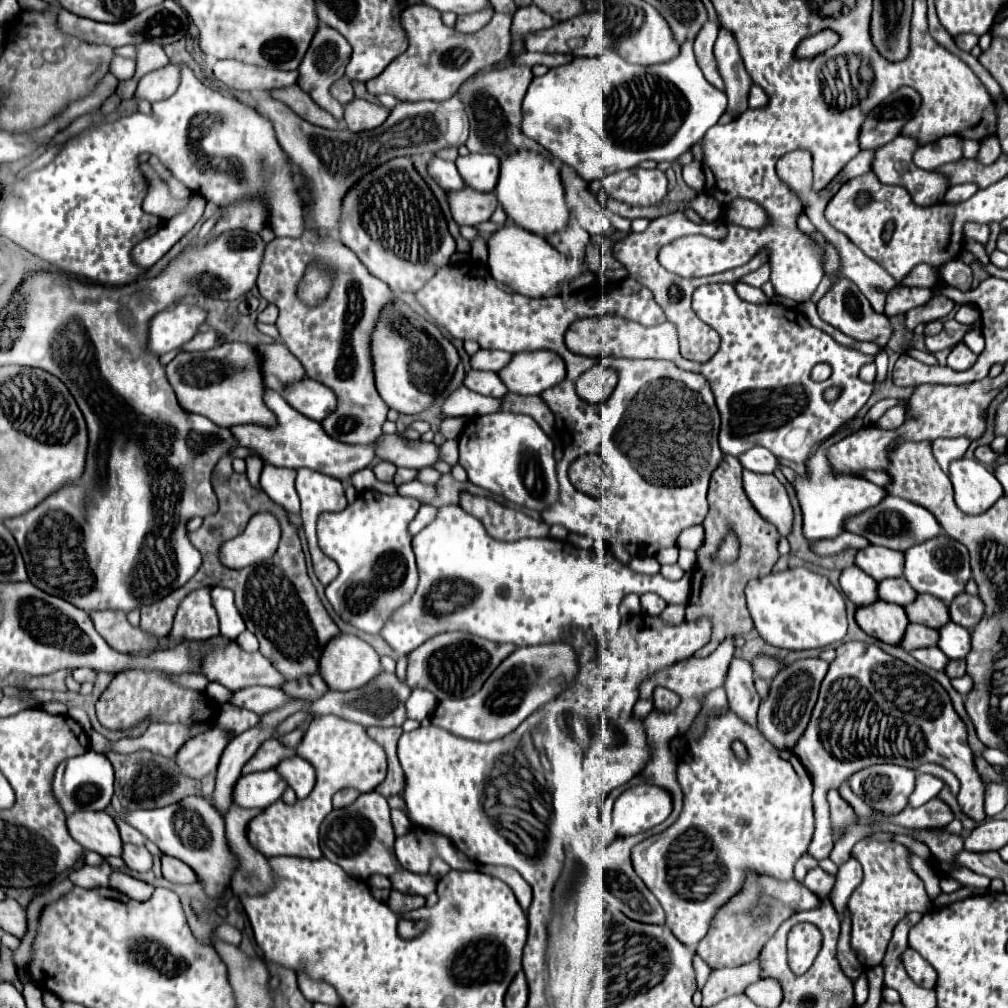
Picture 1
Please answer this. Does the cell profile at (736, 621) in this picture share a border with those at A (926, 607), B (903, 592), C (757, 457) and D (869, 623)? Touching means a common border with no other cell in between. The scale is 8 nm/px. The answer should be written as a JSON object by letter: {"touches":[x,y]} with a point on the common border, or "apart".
{"A":"apart","B":"apart","C":{"touches":[740,463]},"D":"apart"}

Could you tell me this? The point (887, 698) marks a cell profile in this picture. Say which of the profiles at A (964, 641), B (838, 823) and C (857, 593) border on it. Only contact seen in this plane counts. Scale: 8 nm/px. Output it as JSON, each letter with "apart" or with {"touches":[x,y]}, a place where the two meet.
{"A":"apart","B":{"touches":[829,813]},"C":"apart"}

